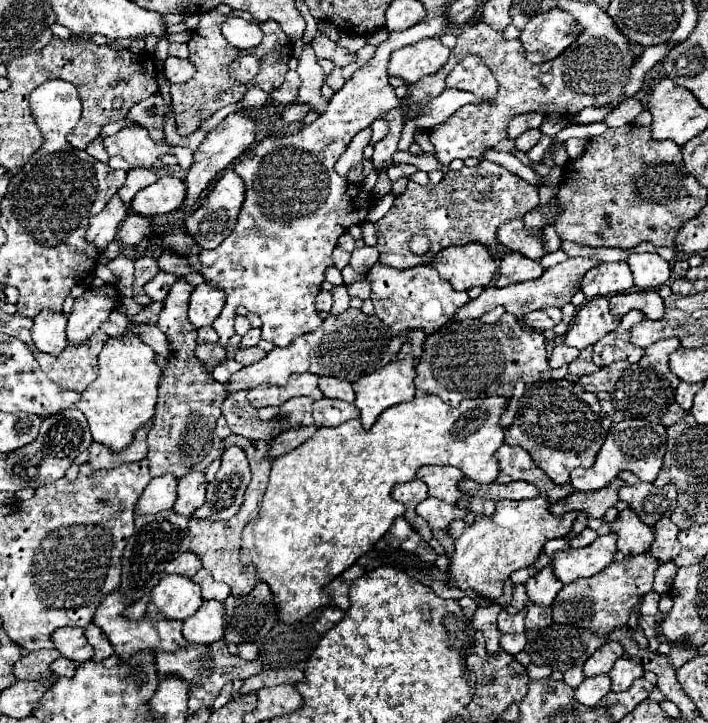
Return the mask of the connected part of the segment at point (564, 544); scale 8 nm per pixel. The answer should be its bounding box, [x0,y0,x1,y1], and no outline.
[543,537,569,559]

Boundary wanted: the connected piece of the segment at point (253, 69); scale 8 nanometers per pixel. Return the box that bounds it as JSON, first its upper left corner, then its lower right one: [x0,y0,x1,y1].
[229,55,261,83]

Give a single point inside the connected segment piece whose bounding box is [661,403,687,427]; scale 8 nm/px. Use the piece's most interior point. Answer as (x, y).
(675, 412)

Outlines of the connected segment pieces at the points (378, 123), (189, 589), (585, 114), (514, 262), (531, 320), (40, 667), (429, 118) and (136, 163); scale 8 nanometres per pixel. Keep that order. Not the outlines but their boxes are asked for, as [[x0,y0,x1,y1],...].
[[371,117,387,145],[145,575,203,621],[571,105,615,125],[497,253,543,287],[523,311,553,329],[13,649,59,681],[417,89,479,129],[103,127,173,167]]

